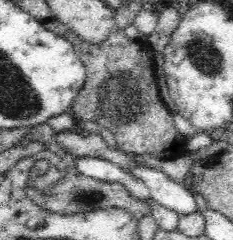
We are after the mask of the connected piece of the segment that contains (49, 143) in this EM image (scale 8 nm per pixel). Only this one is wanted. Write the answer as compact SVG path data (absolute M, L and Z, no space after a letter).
M42 123L35 127L31 127L29 132L32 134L32 141L44 142L44 144L46 144L46 149L49 149L52 153L60 156L60 158L66 162L66 165L68 165L68 174L66 174L66 178L64 178L62 182L58 182L58 184L52 187L45 195L42 195L42 193L36 193L36 189L33 189L30 183L48 172L50 169L50 161L37 160L34 162L32 168L30 168L29 180L28 182L23 183L23 186L25 195L37 208L62 215L74 215L97 209L115 207L128 211L128 213L131 213L138 221L142 220L142 218L146 218L146 216L152 216L152 212L154 212L152 206L148 205L146 201L142 201L140 198L132 196L125 189L124 185L120 183L104 183L83 176L80 171L78 171L76 165L77 158L58 145L58 142L54 140L56 132L48 124Z

